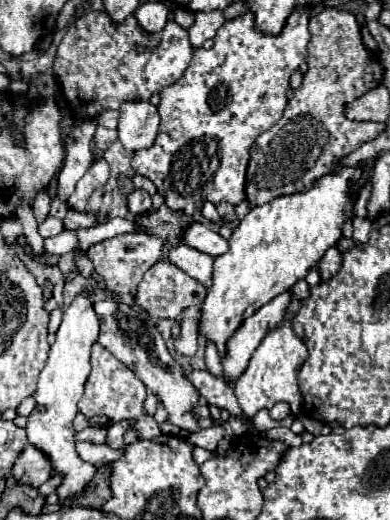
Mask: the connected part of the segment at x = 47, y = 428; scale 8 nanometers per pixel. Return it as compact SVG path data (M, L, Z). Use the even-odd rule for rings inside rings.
M81 294L73 300L73 304L63 312L61 326L57 330L57 340L51 346L49 360L39 374L39 384L35 390L35 410L27 418L27 438L33 446L43 450L51 464L53 474L63 474L63 484L57 488L59 498L69 498L85 488L85 484L93 478L97 468L89 462L83 462L75 450L75 430L71 426L77 414L77 402L83 396L83 386L91 372L89 354L91 346L99 336L99 318L93 310L93 302L89 296Z

